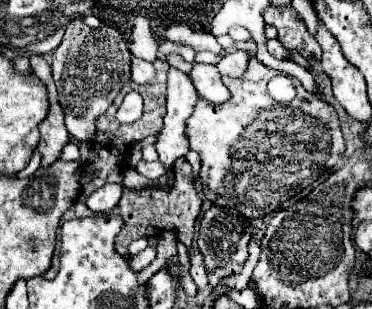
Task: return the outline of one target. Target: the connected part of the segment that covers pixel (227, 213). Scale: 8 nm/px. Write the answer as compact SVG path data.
M211 206L203 214L201 228L199 228L199 234L197 234L197 244L199 244L199 250L205 256L209 284L213 288L217 288L225 276L229 276L229 274L243 268L243 264L245 264L245 260L249 256L249 252L247 252L249 240L251 240L251 224L239 212L219 208L219 206Z

